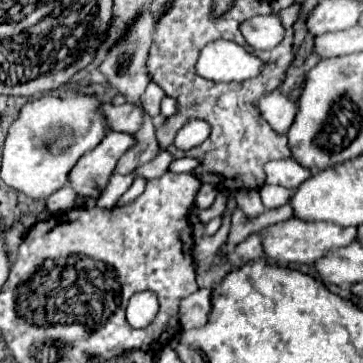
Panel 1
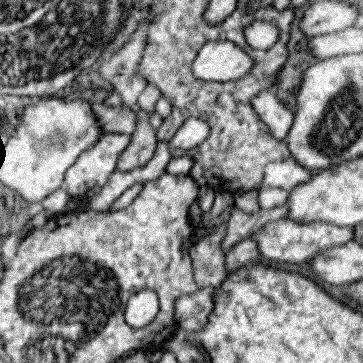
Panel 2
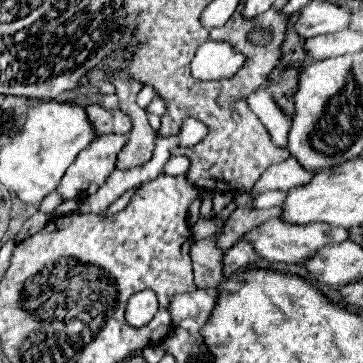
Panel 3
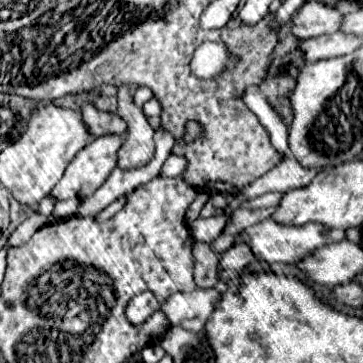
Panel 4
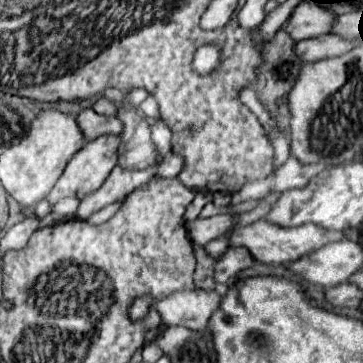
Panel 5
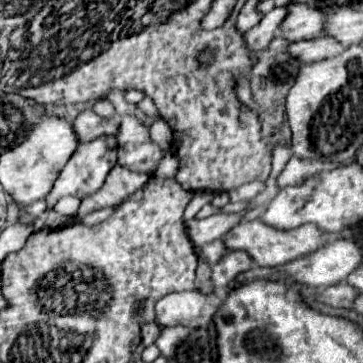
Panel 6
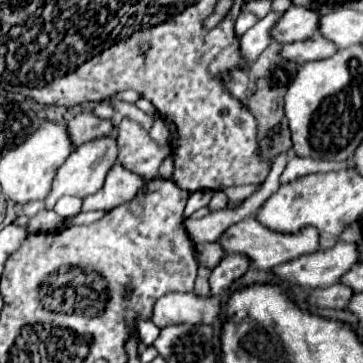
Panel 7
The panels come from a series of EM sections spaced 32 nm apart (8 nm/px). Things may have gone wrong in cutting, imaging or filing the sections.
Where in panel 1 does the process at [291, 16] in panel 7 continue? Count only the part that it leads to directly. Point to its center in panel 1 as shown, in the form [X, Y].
[331, 15]

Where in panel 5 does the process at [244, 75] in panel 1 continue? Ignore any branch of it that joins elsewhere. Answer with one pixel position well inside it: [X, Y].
[209, 56]

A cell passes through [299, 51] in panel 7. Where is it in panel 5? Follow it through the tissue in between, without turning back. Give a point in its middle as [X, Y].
[315, 50]

